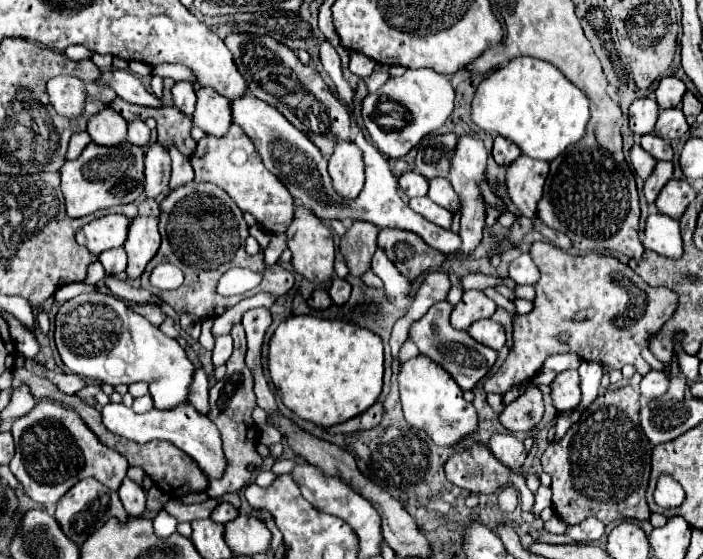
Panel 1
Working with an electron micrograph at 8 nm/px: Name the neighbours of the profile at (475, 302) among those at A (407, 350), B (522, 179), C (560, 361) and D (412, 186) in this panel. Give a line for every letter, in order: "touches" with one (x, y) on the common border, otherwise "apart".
A: apart
B: apart
C: apart
D: apart

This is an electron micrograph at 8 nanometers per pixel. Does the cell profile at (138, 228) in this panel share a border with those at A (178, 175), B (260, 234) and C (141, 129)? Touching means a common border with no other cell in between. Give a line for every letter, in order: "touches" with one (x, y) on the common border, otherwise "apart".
A: apart
B: apart
C: apart

